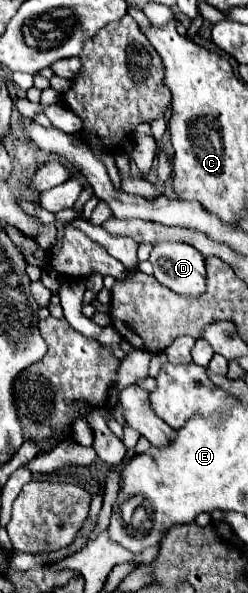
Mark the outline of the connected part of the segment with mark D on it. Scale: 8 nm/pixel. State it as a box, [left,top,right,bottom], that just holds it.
[149,244,207,296]

